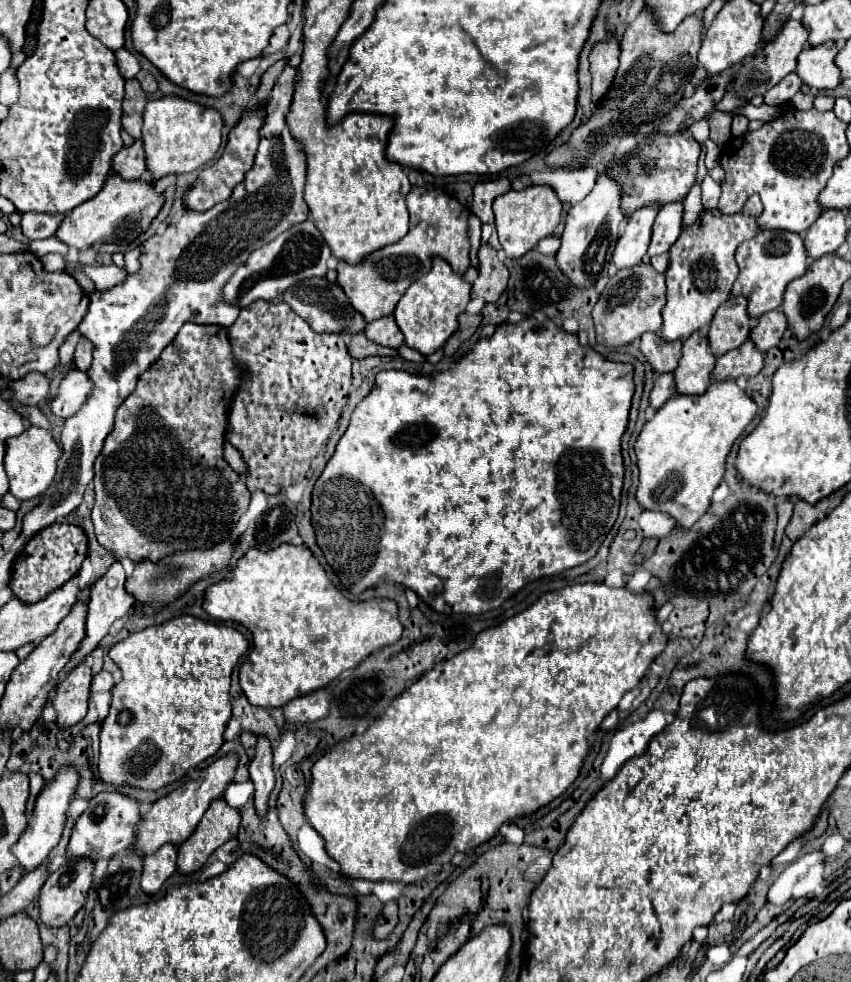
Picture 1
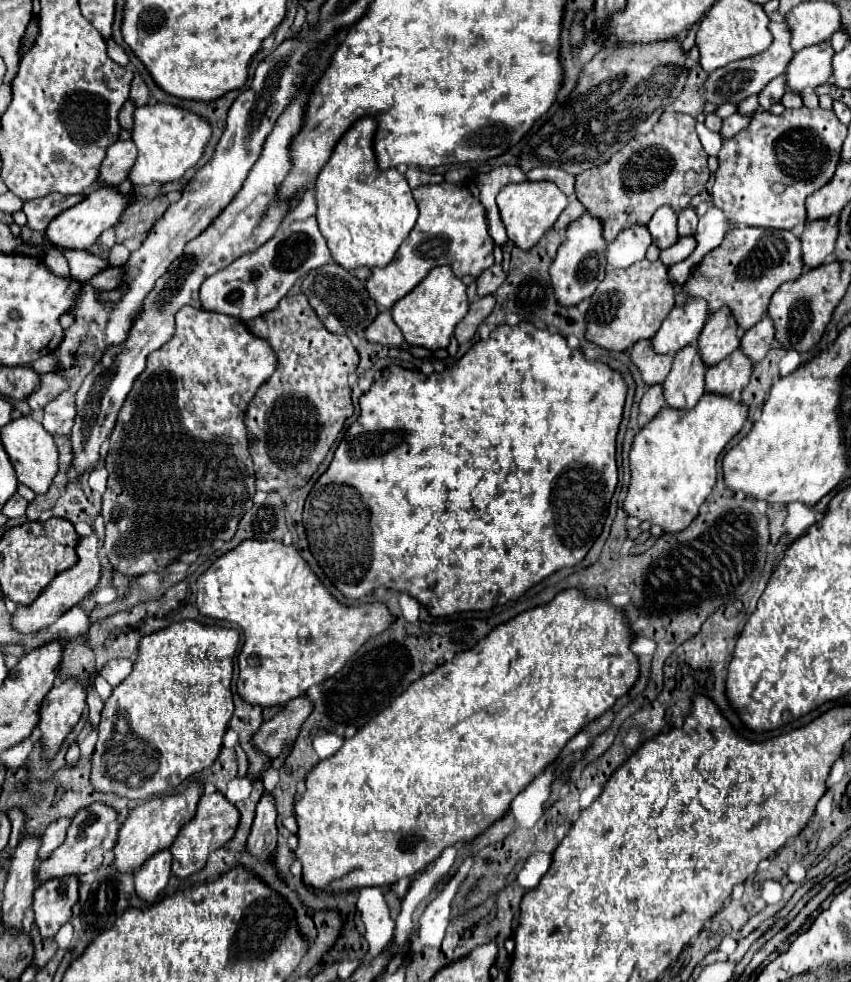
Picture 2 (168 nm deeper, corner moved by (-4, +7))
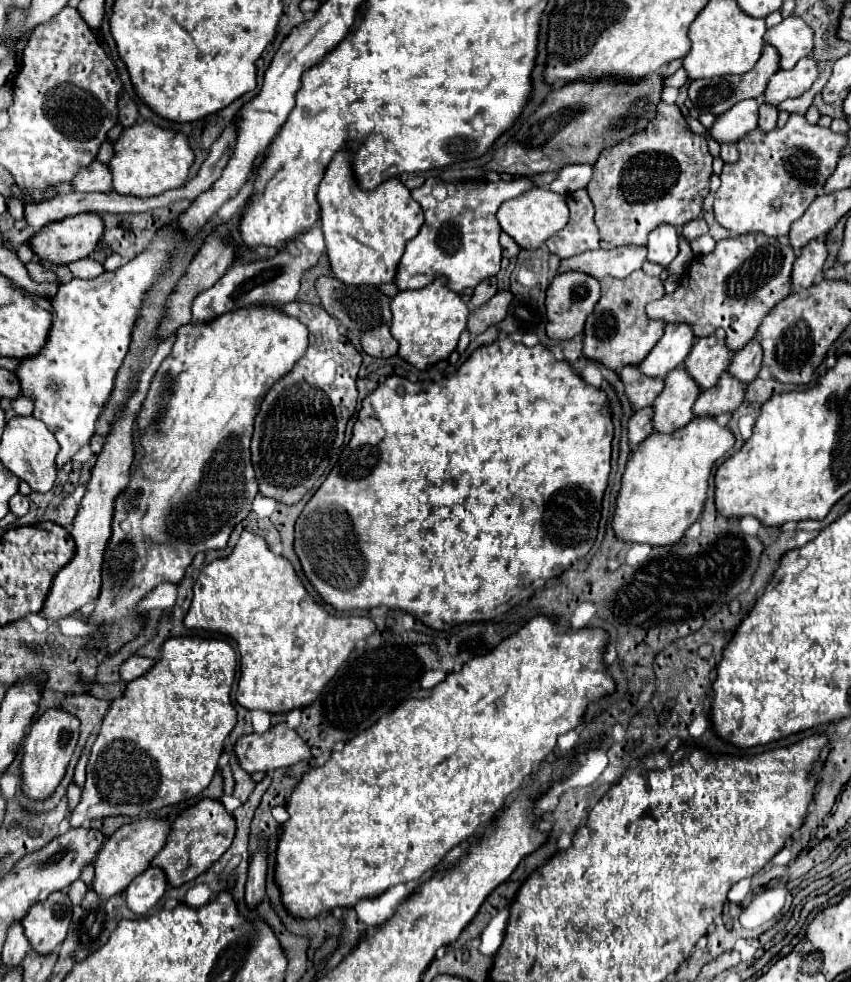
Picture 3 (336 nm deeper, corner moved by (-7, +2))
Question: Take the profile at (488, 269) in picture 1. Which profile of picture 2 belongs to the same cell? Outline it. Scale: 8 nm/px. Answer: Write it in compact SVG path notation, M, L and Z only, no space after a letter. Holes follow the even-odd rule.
M494 264L492 268L484 270L478 278L478 296L488 296L494 294L506 280L506 272L502 270L500 264Z

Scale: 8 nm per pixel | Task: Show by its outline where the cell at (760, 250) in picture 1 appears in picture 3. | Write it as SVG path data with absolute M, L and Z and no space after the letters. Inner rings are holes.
M761 233L717 241L715 251L693 257L677 289L671 295L663 295L659 301L651 301L645 313L649 319L663 323L689 323L697 339L723 329L725 343L737 353L755 337L759 323L769 315L773 305L791 293L789 281L793 261L795 253L789 245L781 245L777 239Z

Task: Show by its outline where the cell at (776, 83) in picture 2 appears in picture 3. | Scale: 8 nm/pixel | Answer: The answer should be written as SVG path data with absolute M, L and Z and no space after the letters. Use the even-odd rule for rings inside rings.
M759 107L759 129L761 131L773 131L777 125L777 109L775 107Z

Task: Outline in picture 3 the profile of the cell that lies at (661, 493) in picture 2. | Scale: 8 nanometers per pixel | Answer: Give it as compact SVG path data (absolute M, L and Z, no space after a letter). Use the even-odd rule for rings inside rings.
M693 419L687 427L681 427L673 433L651 433L631 455L625 465L625 473L621 477L621 489L615 499L613 513L613 531L625 543L647 543L653 547L673 545L683 533L697 521L703 511L703 503L707 497L707 481L713 469L713 463L721 459L735 443L735 437L729 429L719 427L715 419Z

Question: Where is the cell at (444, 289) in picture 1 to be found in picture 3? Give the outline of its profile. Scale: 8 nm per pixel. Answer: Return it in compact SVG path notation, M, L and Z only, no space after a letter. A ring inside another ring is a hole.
M435 279L429 287L417 291L399 291L391 301L391 335L399 343L399 357L417 369L427 369L443 361L457 347L459 335L467 327L469 309L461 297L445 287L445 279Z

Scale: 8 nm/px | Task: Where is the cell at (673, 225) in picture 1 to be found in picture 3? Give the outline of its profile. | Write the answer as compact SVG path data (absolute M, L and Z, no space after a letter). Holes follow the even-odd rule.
M663 225L663 227L657 227L655 231L651 231L647 251L649 251L647 261L667 267L679 253L677 229L673 225Z

